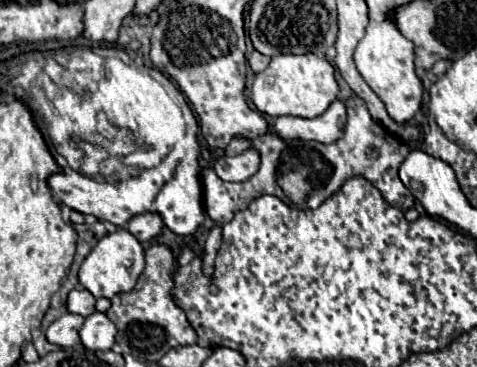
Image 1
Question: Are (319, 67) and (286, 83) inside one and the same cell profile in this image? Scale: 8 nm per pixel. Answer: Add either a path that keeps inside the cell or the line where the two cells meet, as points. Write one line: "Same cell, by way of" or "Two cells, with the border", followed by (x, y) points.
Same cell, by way of (289, 85)

